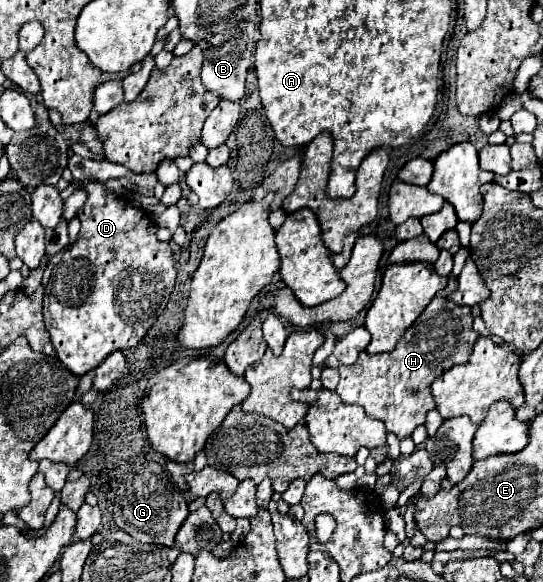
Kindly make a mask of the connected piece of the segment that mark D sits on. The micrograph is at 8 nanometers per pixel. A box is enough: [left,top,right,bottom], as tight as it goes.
[43,180,175,376]

